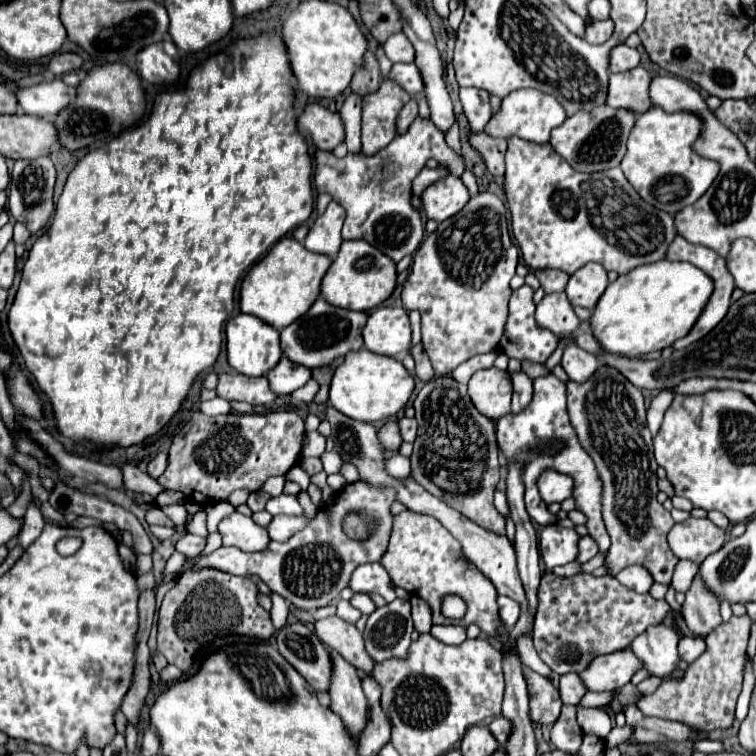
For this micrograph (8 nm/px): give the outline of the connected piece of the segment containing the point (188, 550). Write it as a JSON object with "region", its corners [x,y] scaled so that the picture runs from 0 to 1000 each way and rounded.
{"region":[[[246,704],[243,709],[235,712],[233,717],[233,730],[243,733],[243,735],[262,735],[272,722],[272,712],[265,712],[265,709],[257,709],[251,704]]]}

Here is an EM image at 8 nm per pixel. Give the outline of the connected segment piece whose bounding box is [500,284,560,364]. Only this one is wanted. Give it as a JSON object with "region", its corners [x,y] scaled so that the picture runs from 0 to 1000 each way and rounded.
{"region":[[[693,376],[690,381],[680,384],[677,386],[677,394],[675,394],[675,415],[672,415],[672,426],[669,426],[669,437],[667,437],[667,447],[661,452],[661,463],[672,471],[672,474],[683,474],[685,479],[712,479],[712,481],[720,481],[730,466],[738,460],[738,444],[733,439],[728,439],[725,434],[717,434],[712,431],[709,421],[706,421],[706,410],[709,410],[709,402],[704,397],[706,392],[706,384]]]}

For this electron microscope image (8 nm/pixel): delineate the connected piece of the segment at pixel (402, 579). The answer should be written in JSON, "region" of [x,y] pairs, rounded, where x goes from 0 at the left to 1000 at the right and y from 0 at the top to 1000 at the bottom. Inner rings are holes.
{"region":[[[534,675],[526,683],[521,683],[521,701],[516,709],[516,720],[511,733],[505,735],[503,746],[513,754],[519,770],[534,780],[540,780],[548,788],[561,791],[574,810],[574,825],[611,825],[619,828],[630,823],[638,836],[656,841],[656,780],[627,746],[614,741],[608,730],[606,714],[571,683],[561,683],[545,675]],[[593,786],[603,786],[616,796],[616,812],[606,820],[595,820],[585,812],[585,794]]]}

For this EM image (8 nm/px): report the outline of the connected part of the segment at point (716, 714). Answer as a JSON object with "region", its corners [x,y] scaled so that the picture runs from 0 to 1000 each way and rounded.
{"region":[[[968,815],[963,823],[952,825],[934,844],[934,862],[910,881],[899,899],[876,899],[868,915],[847,921],[841,934],[854,947],[870,947],[881,952],[897,952],[905,958],[918,958],[929,968],[963,966],[968,963],[974,947],[974,926],[981,913],[984,878],[987,878],[987,854],[992,844],[995,820],[989,815]]]}

